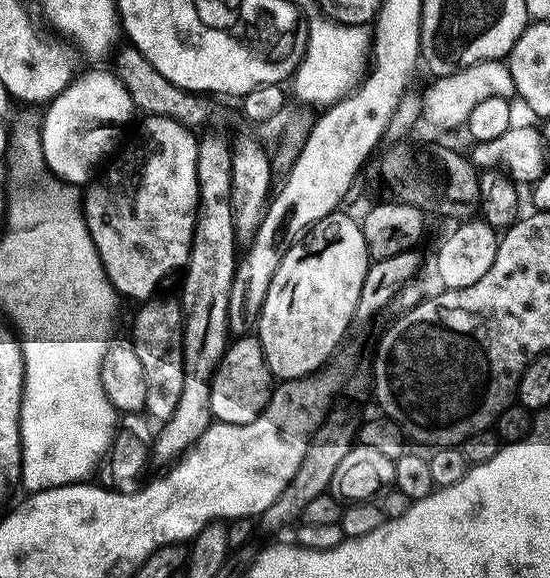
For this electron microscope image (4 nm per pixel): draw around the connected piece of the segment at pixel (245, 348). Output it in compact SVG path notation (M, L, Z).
M257 336L242 337L239 341L231 340L226 347L226 354L222 356L222 362L214 370L214 377L210 380L210 406L214 412L213 420L224 425L243 425L252 423L270 402L272 392L272 374L268 363L264 359L262 345Z

